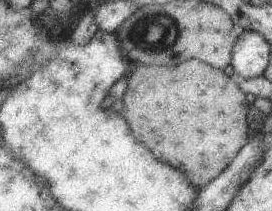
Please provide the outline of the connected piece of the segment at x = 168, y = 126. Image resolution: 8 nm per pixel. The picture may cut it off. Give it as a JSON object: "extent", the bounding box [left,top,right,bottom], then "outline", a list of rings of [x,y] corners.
{"extent":[124,59,250,190],"outline":[[[196,59],[172,68],[136,63],[130,72],[130,86],[124,96],[124,116],[130,122],[134,138],[144,146],[150,146],[162,162],[170,162],[176,170],[188,174],[194,188],[202,190],[244,146],[248,136],[246,111],[250,98],[242,94],[223,69],[212,68]]]}

